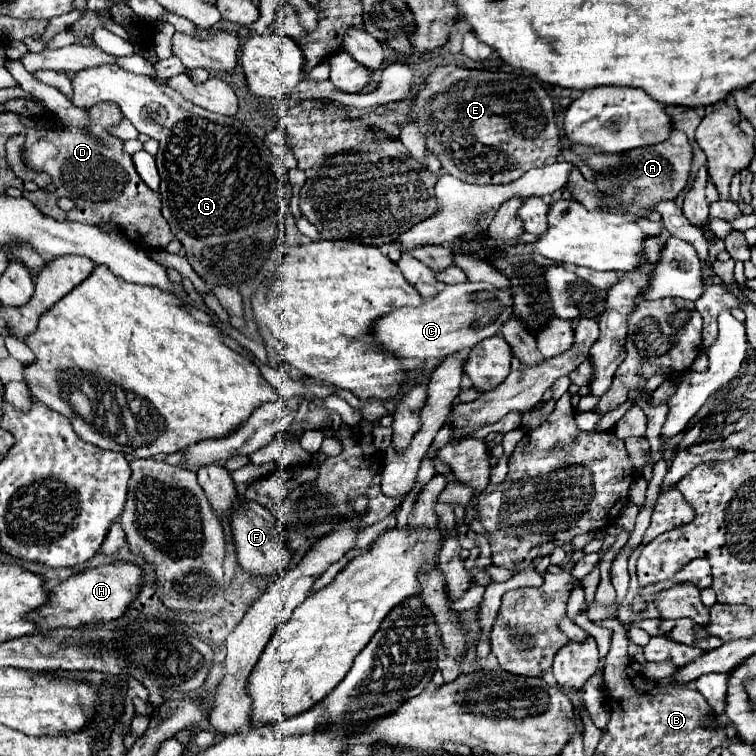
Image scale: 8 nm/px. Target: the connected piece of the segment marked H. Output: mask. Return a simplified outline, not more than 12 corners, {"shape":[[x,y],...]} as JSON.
{"shape":[[132,562],[86,568],[28,614],[44,630],[120,618],[142,588]]}

